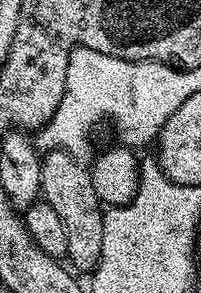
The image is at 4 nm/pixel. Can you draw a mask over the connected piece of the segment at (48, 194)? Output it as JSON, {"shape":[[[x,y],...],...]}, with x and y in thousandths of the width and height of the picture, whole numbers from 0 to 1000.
{"shape":[[[348,515],[214,519],[199,549],[199,662],[214,689],[254,700],[289,727],[308,768],[328,768],[328,874],[353,922],[378,932],[453,932],[507,877],[507,754],[522,710],[468,652],[453,590],[433,567],[398,560]]]}

